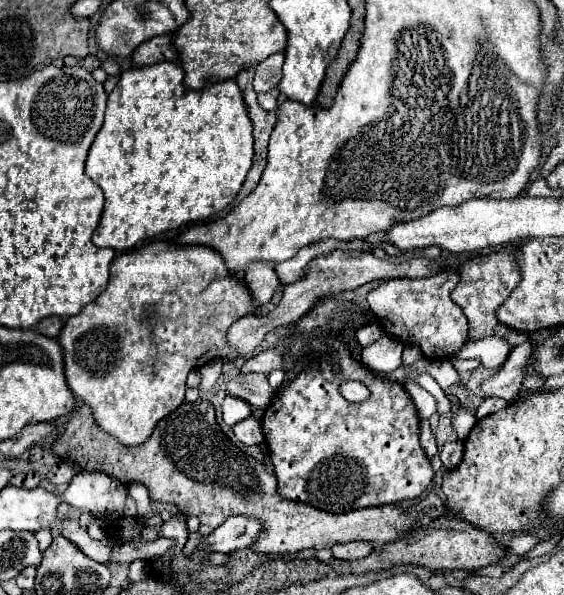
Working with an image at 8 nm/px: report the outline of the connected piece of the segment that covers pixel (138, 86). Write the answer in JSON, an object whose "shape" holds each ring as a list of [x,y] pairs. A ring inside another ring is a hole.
{"shape":[[[159,62],[159,64],[153,64],[153,66],[145,66],[145,68],[129,68],[129,70],[121,72],[119,80],[121,82],[117,82],[117,92],[113,90],[109,94],[105,122],[103,122],[101,130],[97,132],[93,144],[91,144],[91,150],[89,150],[89,156],[87,156],[87,162],[85,162],[85,172],[105,192],[105,206],[103,206],[99,226],[93,234],[93,244],[95,246],[109,246],[113,250],[123,252],[127,248],[133,248],[137,242],[155,238],[161,232],[179,228],[183,224],[193,224],[193,222],[207,220],[209,216],[213,216],[213,214],[221,212],[225,206],[229,206],[235,200],[235,196],[237,196],[237,192],[239,192],[239,188],[241,188],[241,184],[243,184],[243,180],[245,180],[245,176],[247,176],[247,172],[253,164],[253,122],[249,118],[243,94],[239,90],[239,86],[235,84],[235,80],[213,82],[213,84],[207,84],[203,90],[189,90],[183,84],[183,70],[175,62]]]}

